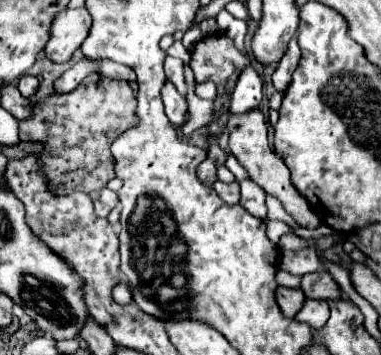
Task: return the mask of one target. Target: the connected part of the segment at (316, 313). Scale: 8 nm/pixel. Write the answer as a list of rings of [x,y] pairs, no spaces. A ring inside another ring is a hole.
[[[306,300],[302,310],[296,314],[298,322],[306,322],[312,328],[322,328],[326,324],[326,318],[330,318],[326,300]]]

